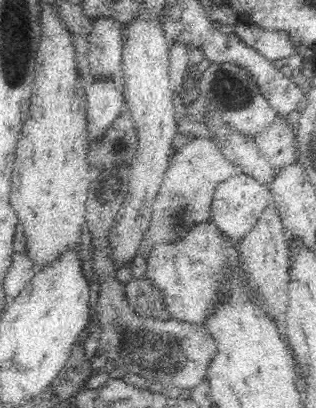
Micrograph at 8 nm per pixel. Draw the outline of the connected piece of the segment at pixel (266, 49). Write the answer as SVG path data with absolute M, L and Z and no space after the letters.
M237 23L233 33L270 61L283 59L291 62L298 57L298 49L286 31L270 32L252 24Z

